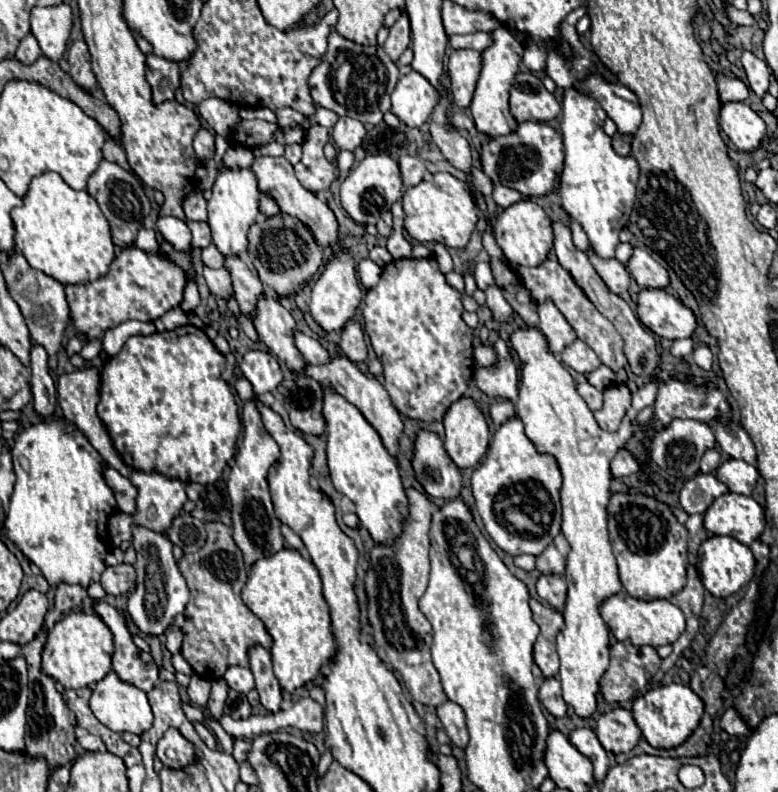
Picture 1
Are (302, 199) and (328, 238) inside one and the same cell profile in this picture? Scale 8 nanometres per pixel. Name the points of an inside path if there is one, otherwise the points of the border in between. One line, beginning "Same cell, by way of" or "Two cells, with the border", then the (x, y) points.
Same cell, by way of (315, 220)

